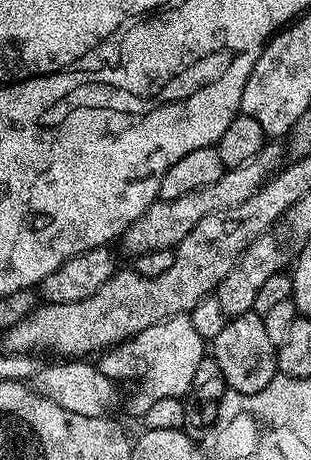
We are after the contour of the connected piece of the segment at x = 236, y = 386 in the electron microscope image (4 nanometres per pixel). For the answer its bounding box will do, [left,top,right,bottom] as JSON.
[210,312,277,394]

